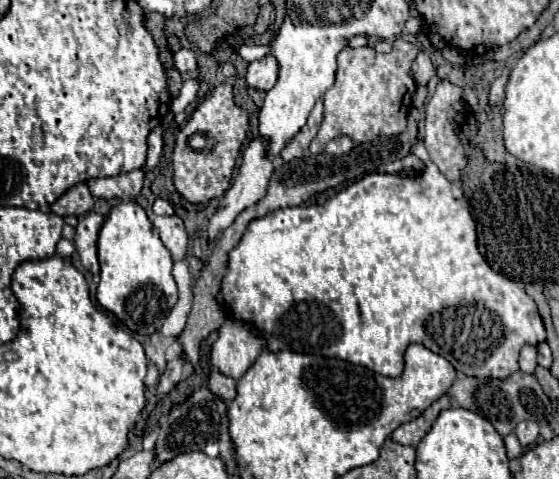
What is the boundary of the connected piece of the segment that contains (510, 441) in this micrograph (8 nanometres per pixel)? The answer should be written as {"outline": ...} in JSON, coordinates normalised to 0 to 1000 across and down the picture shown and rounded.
{"outline":[[[919,904],[902,912],[902,929],[905,929],[905,950],[909,950],[909,958],[927,958],[927,954],[930,954],[934,933],[930,933],[930,925],[927,925],[927,916],[923,916]]]}

